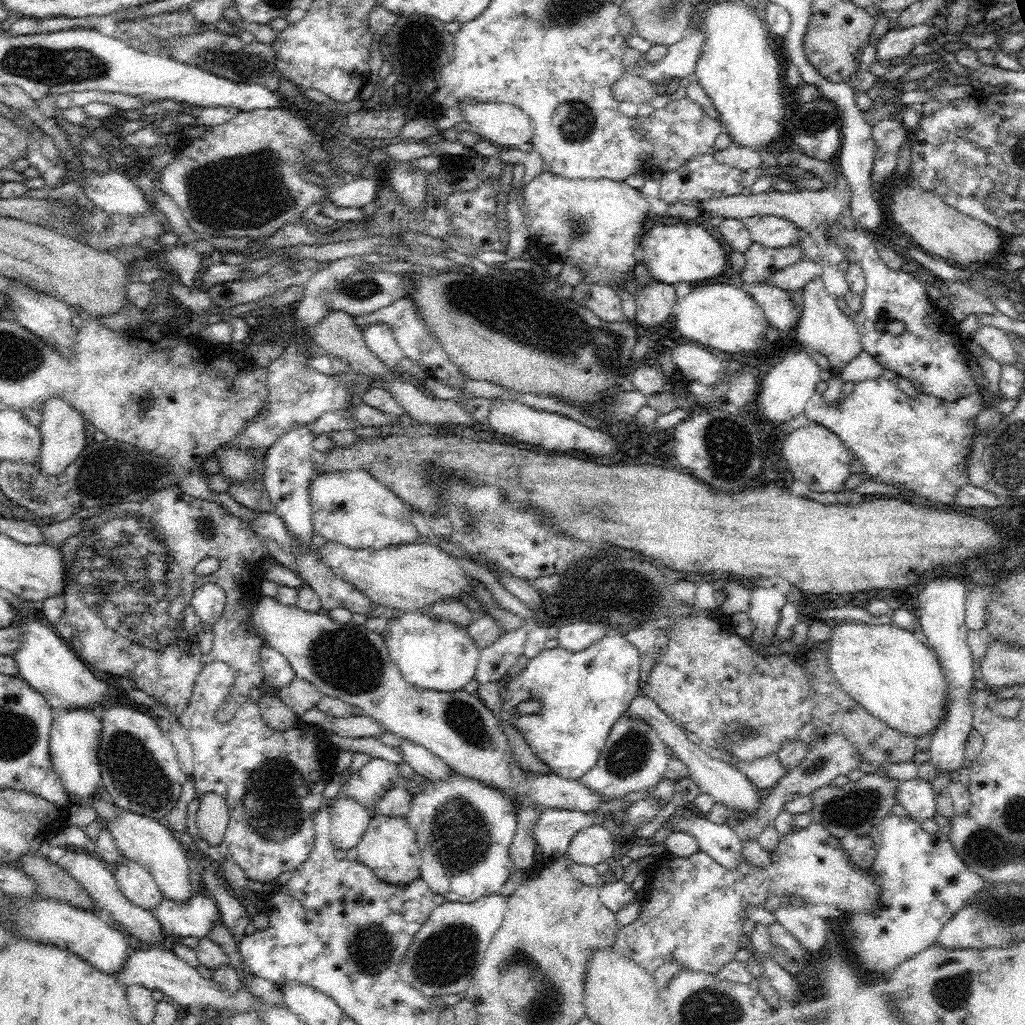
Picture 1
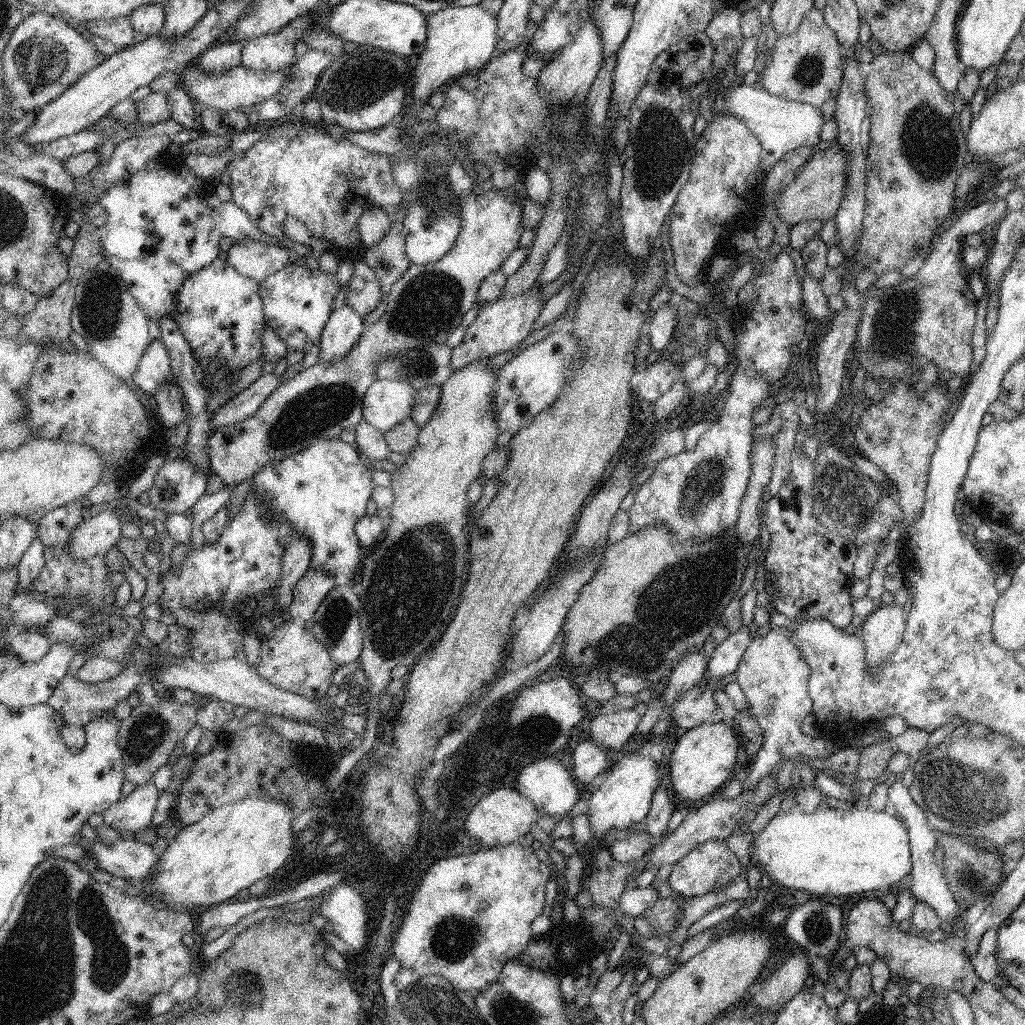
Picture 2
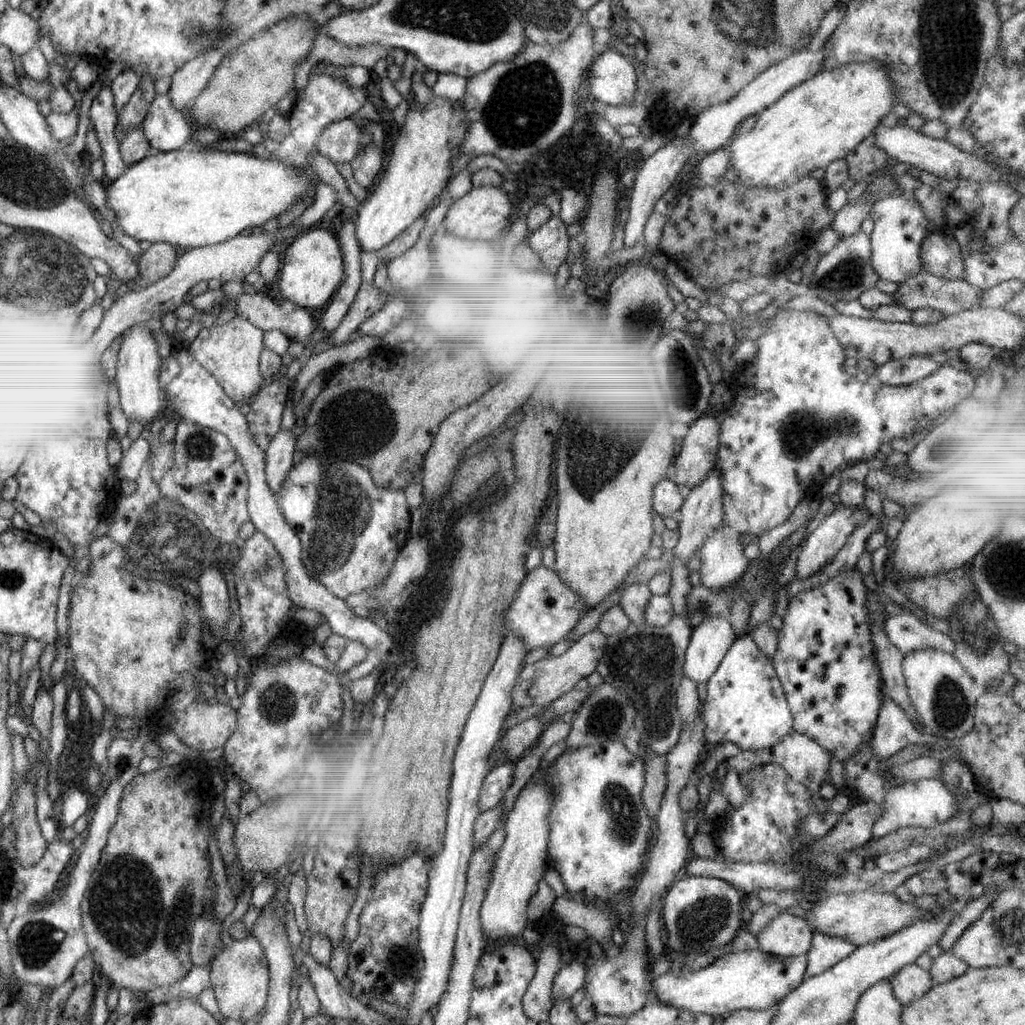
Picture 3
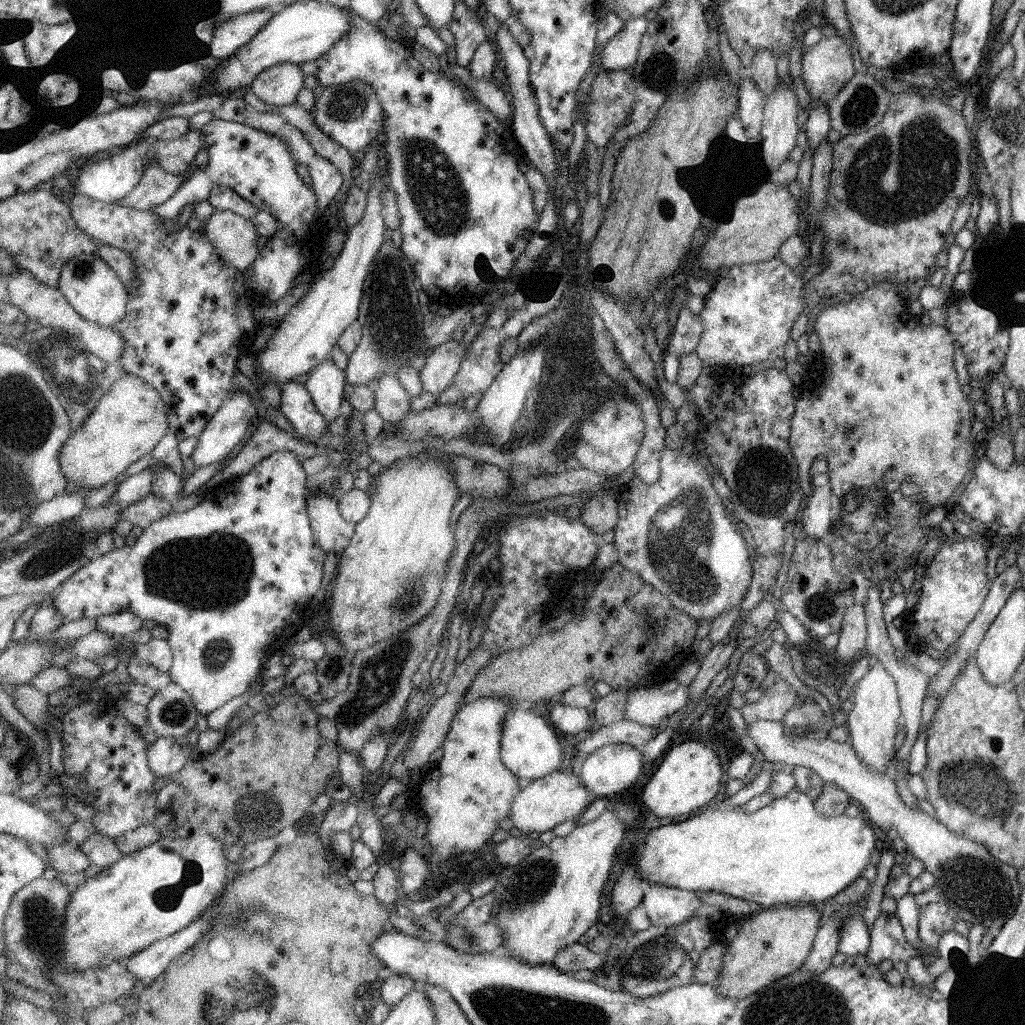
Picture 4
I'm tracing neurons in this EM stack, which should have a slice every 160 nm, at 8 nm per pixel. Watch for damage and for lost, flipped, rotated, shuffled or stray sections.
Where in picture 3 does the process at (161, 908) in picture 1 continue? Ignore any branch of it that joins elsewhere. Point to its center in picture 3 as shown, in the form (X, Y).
(824, 951)

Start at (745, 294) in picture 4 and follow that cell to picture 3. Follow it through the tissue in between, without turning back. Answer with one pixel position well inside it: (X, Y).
(294, 709)

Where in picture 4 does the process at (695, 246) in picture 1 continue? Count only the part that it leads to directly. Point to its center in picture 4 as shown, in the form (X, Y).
(690, 777)

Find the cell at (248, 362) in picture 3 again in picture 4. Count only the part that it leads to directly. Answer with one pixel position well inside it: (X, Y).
(774, 702)

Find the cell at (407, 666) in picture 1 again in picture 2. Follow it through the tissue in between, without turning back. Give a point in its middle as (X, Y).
(388, 403)

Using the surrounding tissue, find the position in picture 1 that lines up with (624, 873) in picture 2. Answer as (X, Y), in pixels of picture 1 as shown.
(830, 308)

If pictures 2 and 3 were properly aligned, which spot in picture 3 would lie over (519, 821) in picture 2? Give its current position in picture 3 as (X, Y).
(482, 205)

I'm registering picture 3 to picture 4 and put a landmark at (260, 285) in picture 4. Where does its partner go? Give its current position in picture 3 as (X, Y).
(782, 719)

